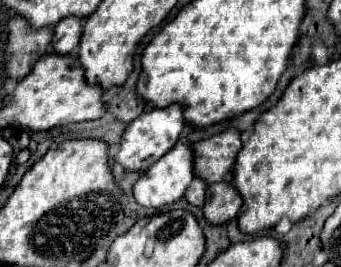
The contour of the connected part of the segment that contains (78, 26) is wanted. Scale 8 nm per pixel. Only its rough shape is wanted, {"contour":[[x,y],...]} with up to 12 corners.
{"contour":[[85,19],[57,23],[51,51],[77,53]]}

